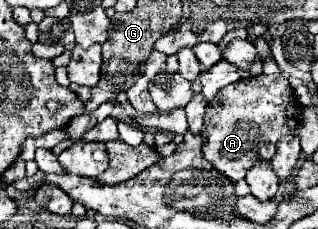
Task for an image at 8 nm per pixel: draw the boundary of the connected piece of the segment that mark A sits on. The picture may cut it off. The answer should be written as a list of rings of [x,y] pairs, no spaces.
[[[282,73],[272,75],[256,75],[250,77],[248,83],[236,81],[224,87],[212,103],[208,103],[202,125],[202,157],[212,163],[214,169],[222,171],[232,183],[244,179],[248,167],[256,163],[256,159],[272,161],[276,155],[278,141],[292,133],[298,127],[298,101],[288,79]]]

